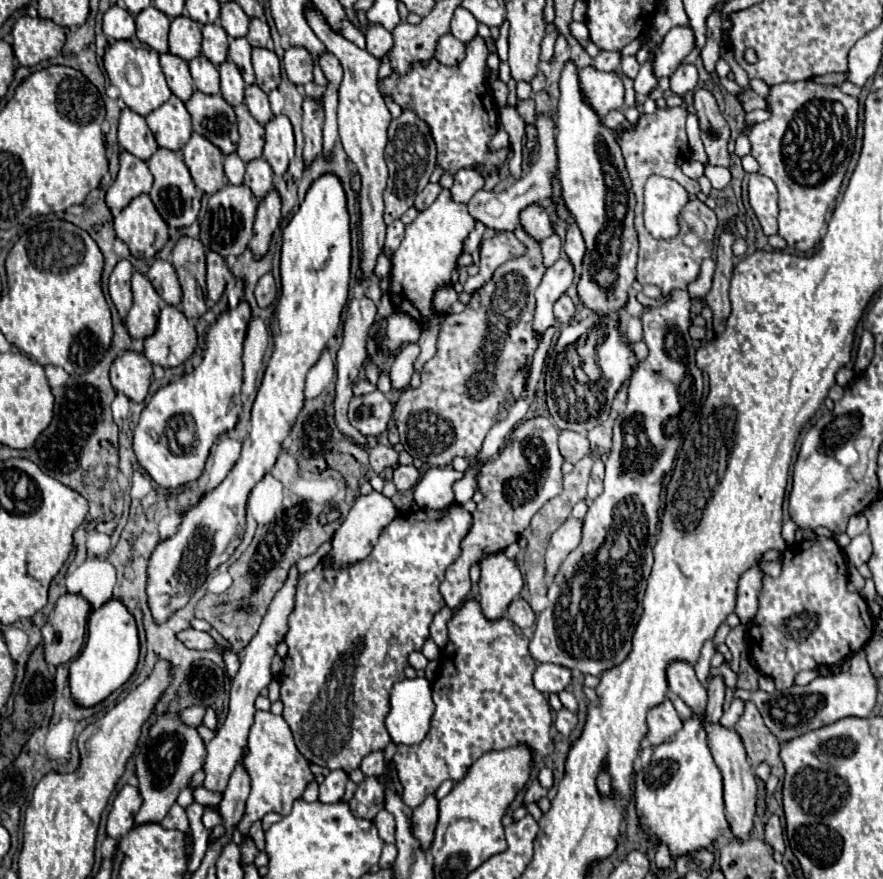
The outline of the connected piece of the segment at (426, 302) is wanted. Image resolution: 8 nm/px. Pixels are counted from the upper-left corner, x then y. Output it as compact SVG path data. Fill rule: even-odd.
M442 190L434 204L420 212L416 220L406 226L406 236L392 262L390 298L396 310L410 314L414 320L426 326L428 318L434 316L432 296L440 286L446 286L450 282L456 260L464 248L464 240L472 230L474 220L468 214L466 204L456 204L450 198L448 190Z

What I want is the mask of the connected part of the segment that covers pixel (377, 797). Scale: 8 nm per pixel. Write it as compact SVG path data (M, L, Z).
M364 778L354 798L350 800L350 810L356 818L374 820L374 816L384 808L384 784L380 784L380 778Z

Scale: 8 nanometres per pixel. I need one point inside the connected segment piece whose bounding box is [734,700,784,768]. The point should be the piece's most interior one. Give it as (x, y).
(761, 746)

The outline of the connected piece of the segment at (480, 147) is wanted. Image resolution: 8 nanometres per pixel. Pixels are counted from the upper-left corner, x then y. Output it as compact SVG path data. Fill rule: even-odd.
M474 36L466 44L466 56L456 66L444 66L436 58L428 62L414 62L406 74L392 72L378 82L384 96L390 96L404 110L412 110L422 122L430 126L430 134L436 142L438 156L436 168L454 176L462 168L482 168L482 176L490 178L494 170L500 170L508 158L508 148L490 150L488 144L498 130L498 108L490 98L490 84L486 80L488 48L482 36Z

